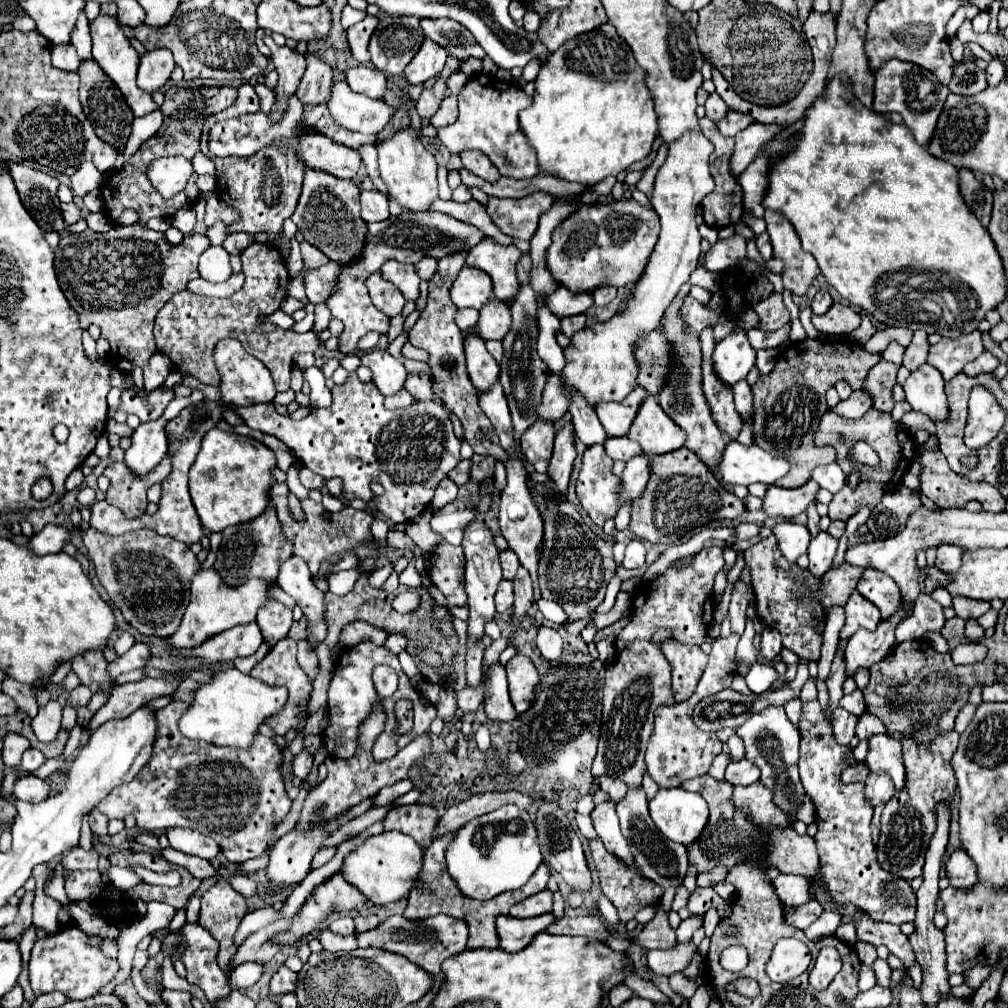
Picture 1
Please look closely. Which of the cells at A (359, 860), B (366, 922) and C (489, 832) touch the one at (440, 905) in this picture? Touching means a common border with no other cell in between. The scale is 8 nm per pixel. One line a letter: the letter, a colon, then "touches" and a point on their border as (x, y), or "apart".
A: touches (418, 872)
B: apart
C: touches (474, 898)

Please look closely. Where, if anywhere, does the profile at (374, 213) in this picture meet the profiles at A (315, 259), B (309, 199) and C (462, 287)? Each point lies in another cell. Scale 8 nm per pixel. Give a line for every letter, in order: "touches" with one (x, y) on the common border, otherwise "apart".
A: apart
B: touches (360, 208)
C: apart

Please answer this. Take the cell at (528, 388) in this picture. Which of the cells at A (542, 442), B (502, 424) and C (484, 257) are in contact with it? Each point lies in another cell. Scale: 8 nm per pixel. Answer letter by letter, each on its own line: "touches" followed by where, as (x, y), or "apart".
A: touches (526, 430)
B: touches (508, 409)
C: touches (517, 277)

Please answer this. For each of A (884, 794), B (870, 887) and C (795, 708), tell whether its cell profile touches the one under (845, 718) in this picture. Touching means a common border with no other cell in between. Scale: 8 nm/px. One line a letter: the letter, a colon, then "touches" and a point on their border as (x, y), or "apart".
A: apart
B: touches (834, 736)
C: apart

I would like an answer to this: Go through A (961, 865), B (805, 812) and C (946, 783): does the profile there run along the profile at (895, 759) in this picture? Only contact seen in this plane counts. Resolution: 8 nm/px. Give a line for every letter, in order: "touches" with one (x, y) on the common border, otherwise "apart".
A: apart
B: apart
C: touches (903, 766)

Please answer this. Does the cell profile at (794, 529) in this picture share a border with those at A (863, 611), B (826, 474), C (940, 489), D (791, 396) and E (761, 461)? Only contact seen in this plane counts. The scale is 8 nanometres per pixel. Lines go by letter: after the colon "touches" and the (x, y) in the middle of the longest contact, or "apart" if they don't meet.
A: apart
B: apart
C: apart
D: apart
E: apart

